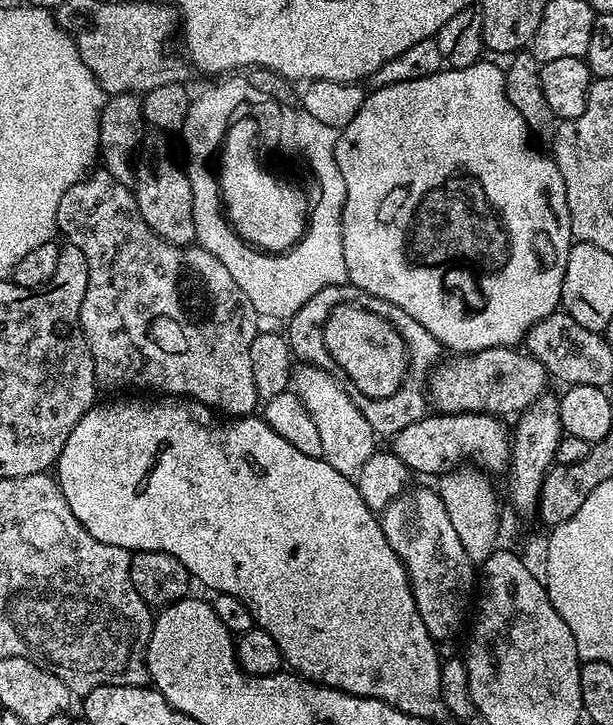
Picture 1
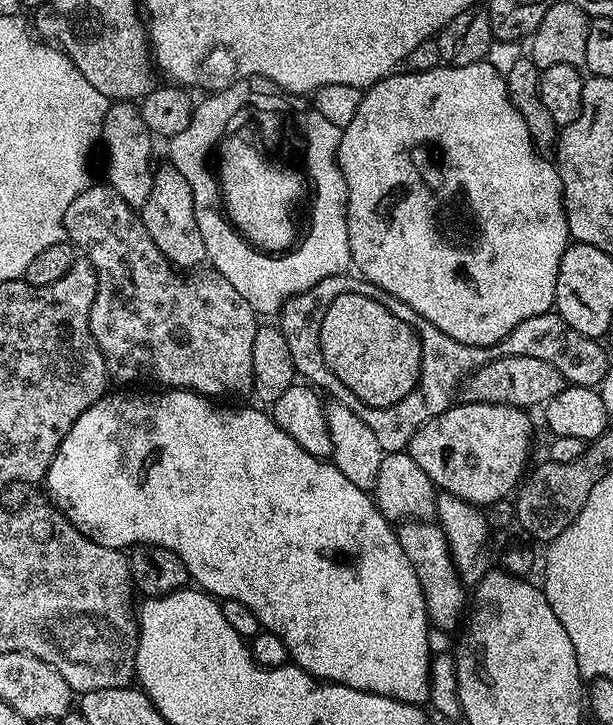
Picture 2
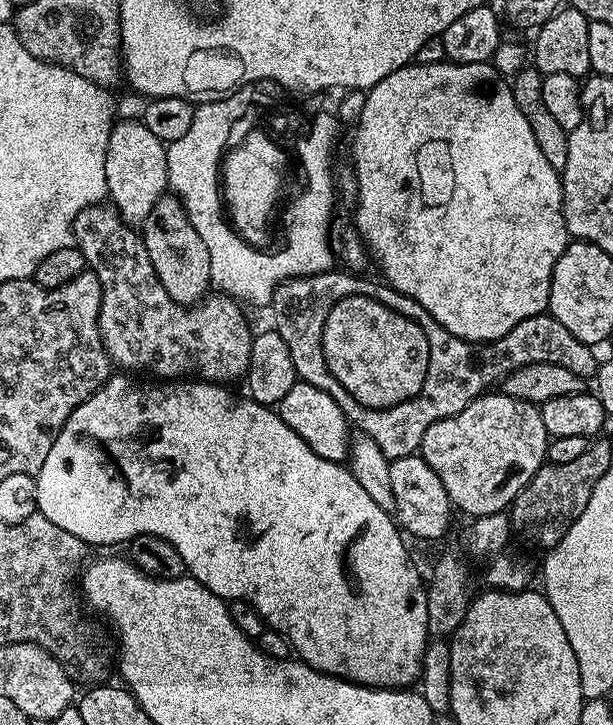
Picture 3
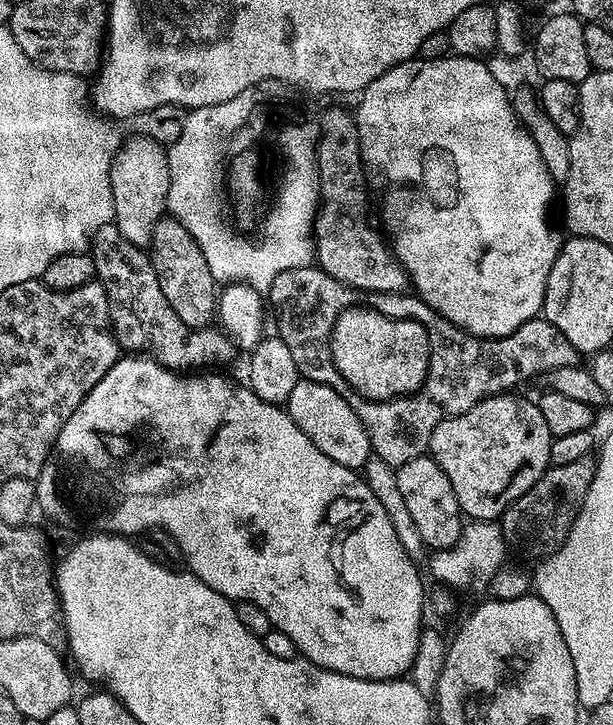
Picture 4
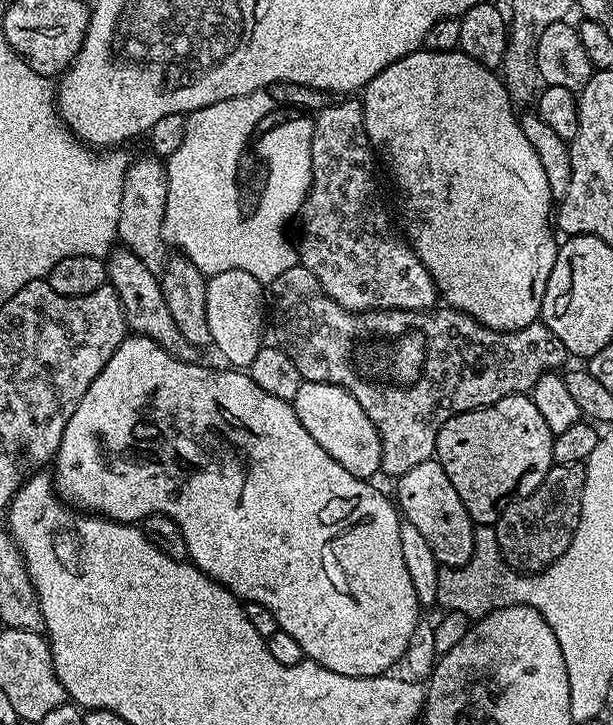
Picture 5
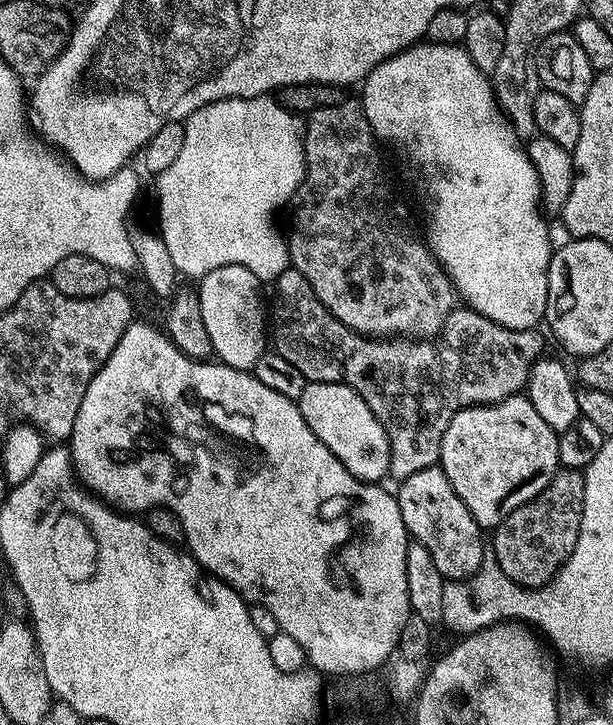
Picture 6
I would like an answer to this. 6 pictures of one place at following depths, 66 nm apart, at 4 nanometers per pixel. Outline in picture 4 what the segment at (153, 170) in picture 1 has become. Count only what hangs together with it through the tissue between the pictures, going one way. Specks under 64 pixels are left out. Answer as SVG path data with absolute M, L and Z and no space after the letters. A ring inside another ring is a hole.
M160 220L158 226L154 226L150 255L158 286L162 286L166 302L170 302L170 310L174 310L174 314L178 314L178 318L182 318L188 328L203 330L209 327L216 311L218 282L210 274L210 266L206 266L206 258L202 258L202 250L190 232L179 220Z

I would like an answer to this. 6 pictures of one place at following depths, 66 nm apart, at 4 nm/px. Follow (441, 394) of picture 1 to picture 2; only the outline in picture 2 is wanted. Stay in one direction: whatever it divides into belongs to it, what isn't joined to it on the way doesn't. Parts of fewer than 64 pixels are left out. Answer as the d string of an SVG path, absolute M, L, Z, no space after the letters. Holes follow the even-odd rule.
M496 356L472 373L463 385L462 396L464 392L463 399L474 404L508 404L511 408L533 410L548 404L554 394L562 394L565 386L564 376L558 374L557 368L550 366L550 362L542 362L542 358Z

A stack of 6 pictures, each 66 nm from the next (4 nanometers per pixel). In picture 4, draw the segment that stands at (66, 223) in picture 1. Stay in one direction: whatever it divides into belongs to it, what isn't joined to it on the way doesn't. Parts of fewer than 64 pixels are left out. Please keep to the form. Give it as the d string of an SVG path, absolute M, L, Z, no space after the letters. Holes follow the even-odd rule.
M115 223L96 231L90 255L96 267L96 279L104 285L108 295L112 332L125 353L150 354L164 368L183 373L231 362L234 345L229 336L212 326L203 330L186 327L182 318L170 310L170 302L166 302L162 286L158 286L151 255L134 246L134 242L128 242Z

